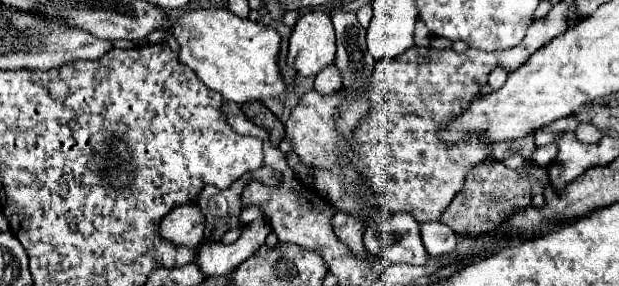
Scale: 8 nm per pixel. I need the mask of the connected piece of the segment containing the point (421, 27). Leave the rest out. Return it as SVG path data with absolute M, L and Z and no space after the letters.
M417 21L417 25L415 25L415 45L429 47L429 41L431 41L431 35L429 35L425 23L423 21Z

